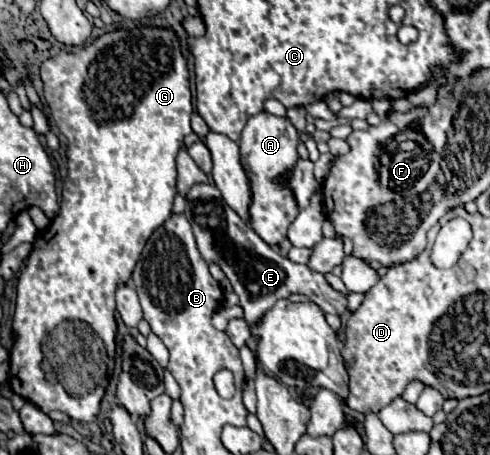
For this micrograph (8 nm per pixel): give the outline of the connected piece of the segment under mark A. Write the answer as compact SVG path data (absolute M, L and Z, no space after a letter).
M259 112L253 116L243 132L241 132L241 144L239 154L243 168L251 170L249 182L251 182L251 206L249 206L249 226L269 244L277 246L287 236L289 224L297 218L297 202L293 200L293 192L289 192L289 176L293 172L293 166L299 160L297 154L299 134L293 128L293 124L287 118L273 116L269 112Z

